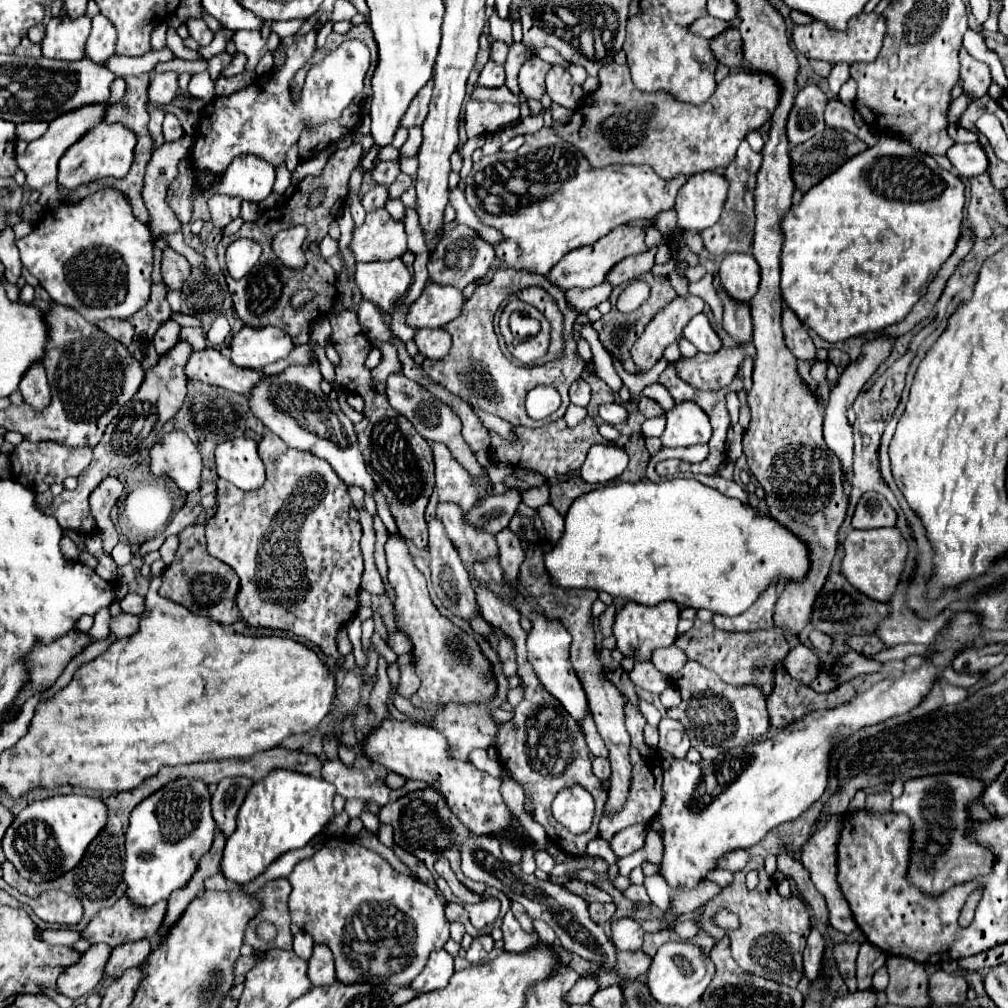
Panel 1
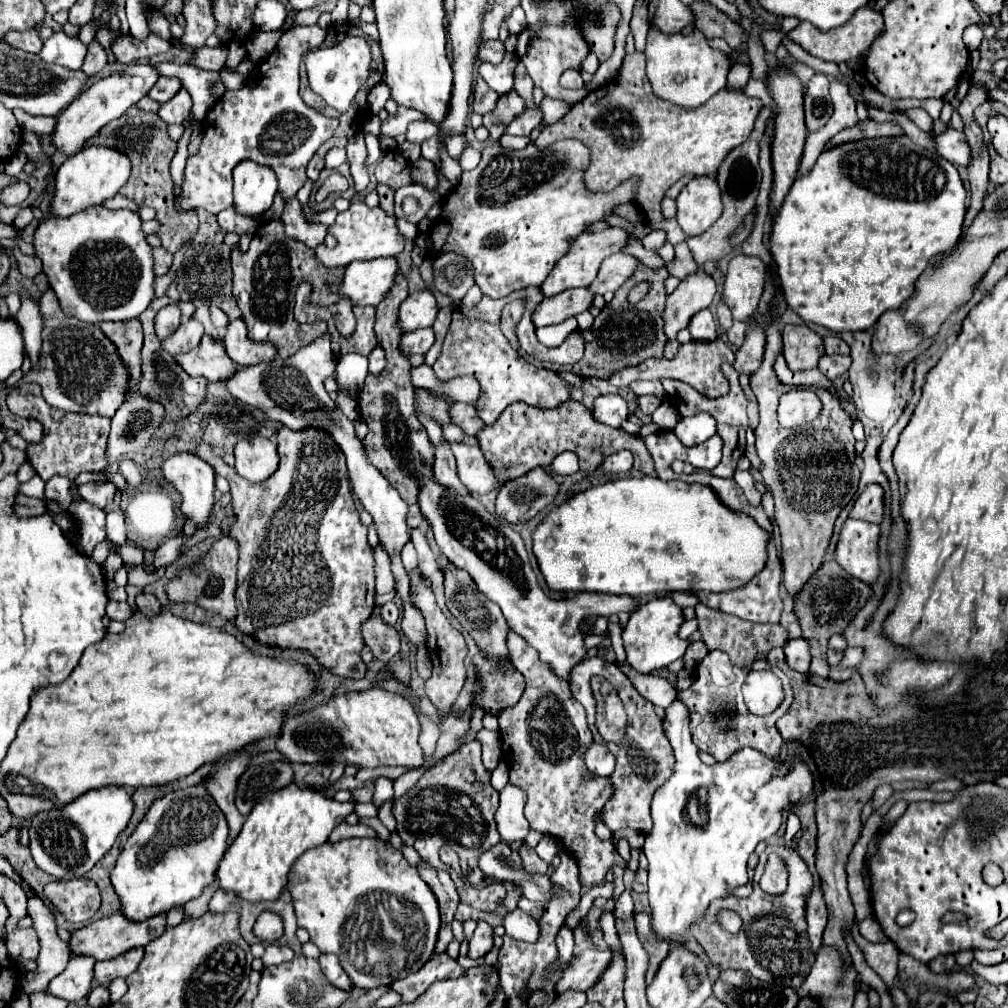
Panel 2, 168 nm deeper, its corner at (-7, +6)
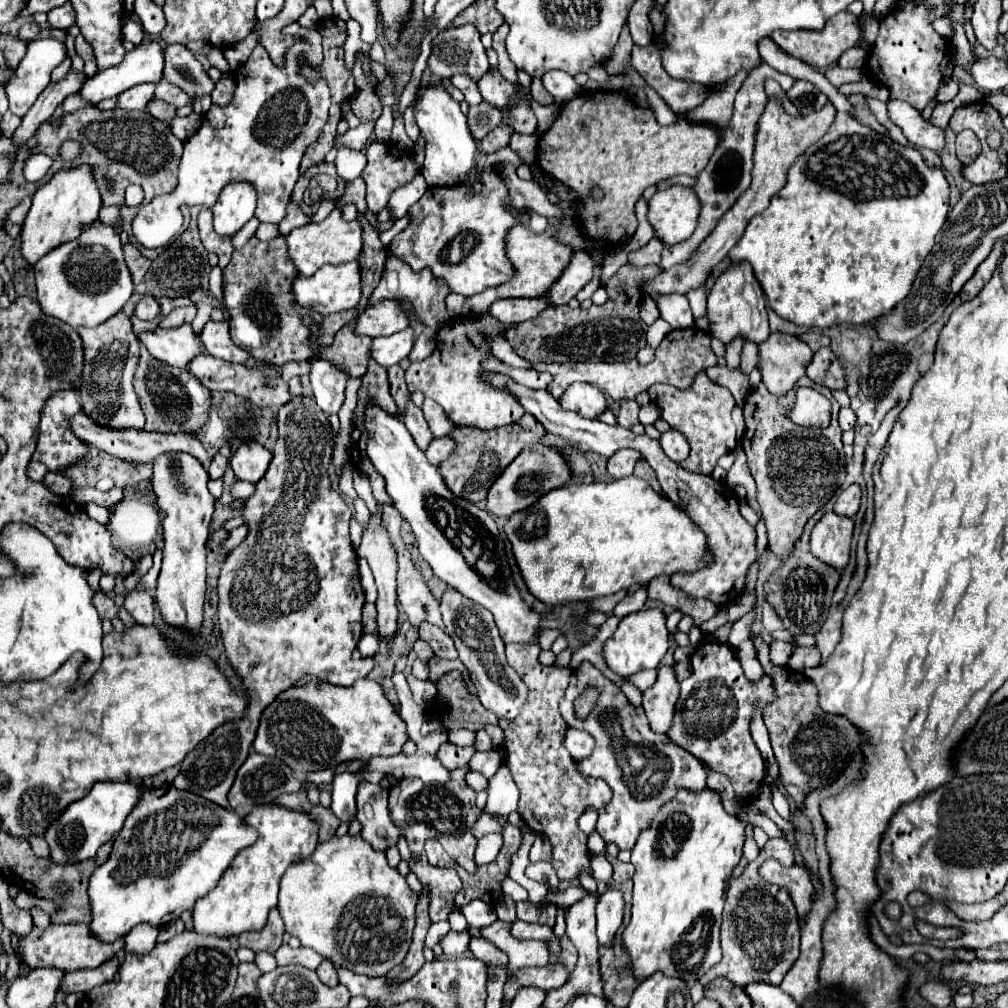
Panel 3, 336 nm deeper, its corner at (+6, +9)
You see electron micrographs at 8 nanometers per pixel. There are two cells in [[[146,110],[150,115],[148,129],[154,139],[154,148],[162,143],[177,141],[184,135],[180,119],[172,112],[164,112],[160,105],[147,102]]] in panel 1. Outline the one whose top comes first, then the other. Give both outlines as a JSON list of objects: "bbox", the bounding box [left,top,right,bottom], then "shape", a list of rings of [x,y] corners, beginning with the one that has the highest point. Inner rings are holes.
[{"bbox":[146,102,166,148],"shape":[[[147,102],[146,110],[150,115],[148,129],[151,132],[152,138],[154,139],[154,148],[157,148],[159,145],[166,142],[162,134],[164,110],[162,110],[160,105],[152,105],[150,102]]]},{"bbox":[162,112,184,142],"shape":[[[164,112],[164,121],[162,123],[162,134],[166,142],[177,141],[184,135],[180,119],[172,112]]]}]

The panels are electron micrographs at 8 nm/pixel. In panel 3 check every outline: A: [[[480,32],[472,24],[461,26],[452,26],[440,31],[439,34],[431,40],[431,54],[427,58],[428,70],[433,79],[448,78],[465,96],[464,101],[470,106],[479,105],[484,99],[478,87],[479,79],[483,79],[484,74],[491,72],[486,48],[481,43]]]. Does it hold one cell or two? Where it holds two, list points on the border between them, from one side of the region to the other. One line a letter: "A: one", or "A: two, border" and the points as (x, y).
A: two, border (449, 78), (460, 73), (468, 75), (477, 81)

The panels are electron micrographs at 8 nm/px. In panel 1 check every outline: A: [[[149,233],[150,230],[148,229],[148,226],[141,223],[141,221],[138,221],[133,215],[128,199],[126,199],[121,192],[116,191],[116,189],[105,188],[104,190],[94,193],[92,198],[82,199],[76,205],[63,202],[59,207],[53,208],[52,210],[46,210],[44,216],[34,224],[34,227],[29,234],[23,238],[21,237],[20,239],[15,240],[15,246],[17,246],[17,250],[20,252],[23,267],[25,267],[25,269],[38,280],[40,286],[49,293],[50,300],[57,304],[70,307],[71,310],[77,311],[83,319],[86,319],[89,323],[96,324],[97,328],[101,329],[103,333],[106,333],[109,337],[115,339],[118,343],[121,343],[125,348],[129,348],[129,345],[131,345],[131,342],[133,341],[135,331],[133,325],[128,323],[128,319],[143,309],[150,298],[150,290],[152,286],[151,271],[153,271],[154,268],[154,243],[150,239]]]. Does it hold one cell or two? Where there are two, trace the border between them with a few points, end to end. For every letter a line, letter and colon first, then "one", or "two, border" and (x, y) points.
A: two, border (127, 320), (105, 318), (95, 323)

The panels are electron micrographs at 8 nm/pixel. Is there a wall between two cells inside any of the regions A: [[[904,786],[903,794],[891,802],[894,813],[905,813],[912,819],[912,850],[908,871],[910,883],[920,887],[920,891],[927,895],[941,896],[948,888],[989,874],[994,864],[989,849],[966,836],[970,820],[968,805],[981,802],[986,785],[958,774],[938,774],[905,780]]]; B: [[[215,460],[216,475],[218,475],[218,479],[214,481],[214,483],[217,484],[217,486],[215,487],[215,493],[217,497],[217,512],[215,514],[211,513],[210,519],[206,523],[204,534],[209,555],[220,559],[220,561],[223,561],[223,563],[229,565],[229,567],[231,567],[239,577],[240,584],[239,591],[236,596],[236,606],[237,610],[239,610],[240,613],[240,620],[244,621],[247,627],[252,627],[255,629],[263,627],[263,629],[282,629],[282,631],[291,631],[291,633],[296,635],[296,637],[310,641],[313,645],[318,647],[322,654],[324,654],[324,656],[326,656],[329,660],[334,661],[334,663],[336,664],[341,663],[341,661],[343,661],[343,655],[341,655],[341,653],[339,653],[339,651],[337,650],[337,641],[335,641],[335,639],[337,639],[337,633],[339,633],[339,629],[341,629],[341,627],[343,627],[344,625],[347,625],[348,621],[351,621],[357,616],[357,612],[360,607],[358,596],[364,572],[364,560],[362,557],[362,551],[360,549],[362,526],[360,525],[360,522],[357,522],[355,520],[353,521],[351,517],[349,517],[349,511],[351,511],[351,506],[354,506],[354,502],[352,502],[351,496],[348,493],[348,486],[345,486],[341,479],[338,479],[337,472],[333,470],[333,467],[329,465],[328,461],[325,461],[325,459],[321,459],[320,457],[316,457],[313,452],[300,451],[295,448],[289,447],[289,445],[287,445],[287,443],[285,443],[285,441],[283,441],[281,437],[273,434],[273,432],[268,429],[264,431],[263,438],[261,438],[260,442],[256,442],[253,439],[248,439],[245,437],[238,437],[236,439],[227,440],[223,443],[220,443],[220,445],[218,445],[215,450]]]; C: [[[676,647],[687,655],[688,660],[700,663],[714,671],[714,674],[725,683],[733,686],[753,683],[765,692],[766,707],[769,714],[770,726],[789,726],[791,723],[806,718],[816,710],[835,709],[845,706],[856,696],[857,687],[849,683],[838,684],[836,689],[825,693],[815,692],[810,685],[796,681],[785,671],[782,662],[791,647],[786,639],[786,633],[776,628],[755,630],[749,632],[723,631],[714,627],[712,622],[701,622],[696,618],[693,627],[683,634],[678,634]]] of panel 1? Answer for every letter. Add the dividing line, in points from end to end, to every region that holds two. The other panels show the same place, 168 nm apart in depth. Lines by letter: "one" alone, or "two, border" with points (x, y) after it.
A: one
B: two, border (258, 442), (258, 455), (265, 469), (264, 482), (258, 488), (246, 491), (218, 478)
C: two, border (774, 665), (771, 671), (773, 684), (767, 696)

